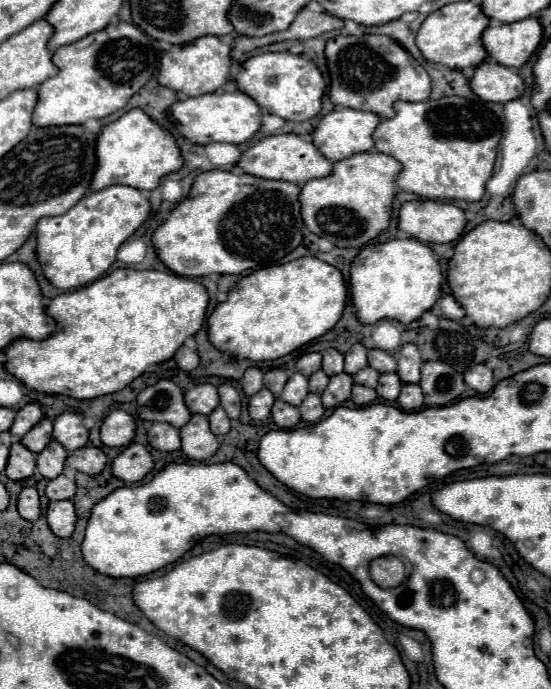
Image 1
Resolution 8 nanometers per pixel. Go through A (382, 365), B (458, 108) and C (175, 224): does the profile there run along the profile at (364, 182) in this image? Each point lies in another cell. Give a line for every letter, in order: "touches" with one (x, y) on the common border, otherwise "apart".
A: apart
B: touches (393, 158)
C: touches (300, 208)

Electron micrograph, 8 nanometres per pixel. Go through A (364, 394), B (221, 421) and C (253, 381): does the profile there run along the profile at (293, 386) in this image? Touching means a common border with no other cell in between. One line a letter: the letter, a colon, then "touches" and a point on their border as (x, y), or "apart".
A: apart
B: apart
C: apart

